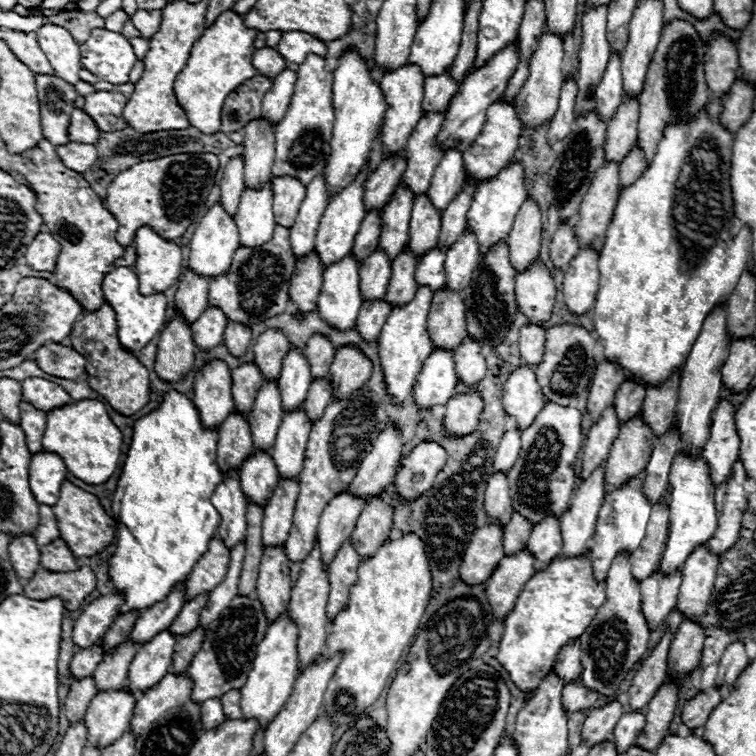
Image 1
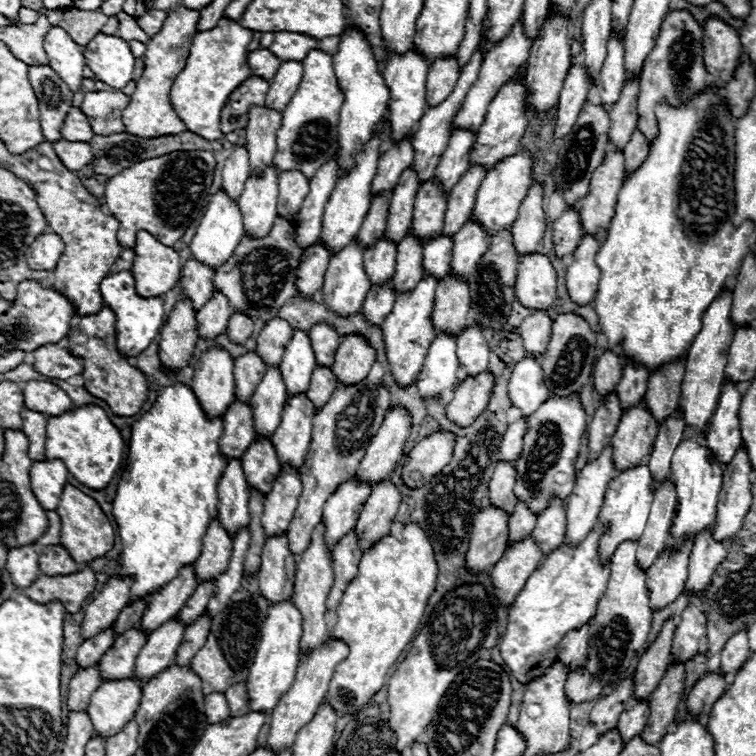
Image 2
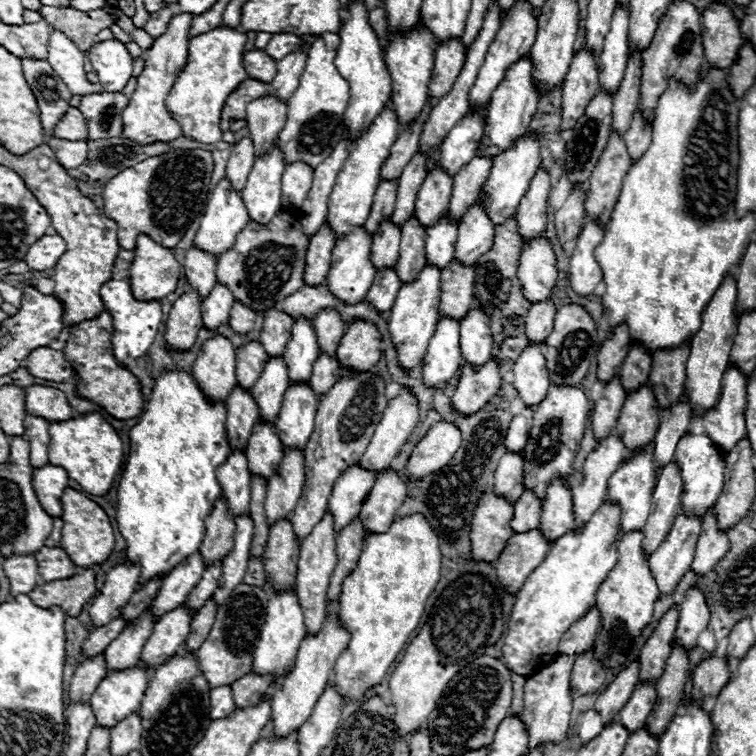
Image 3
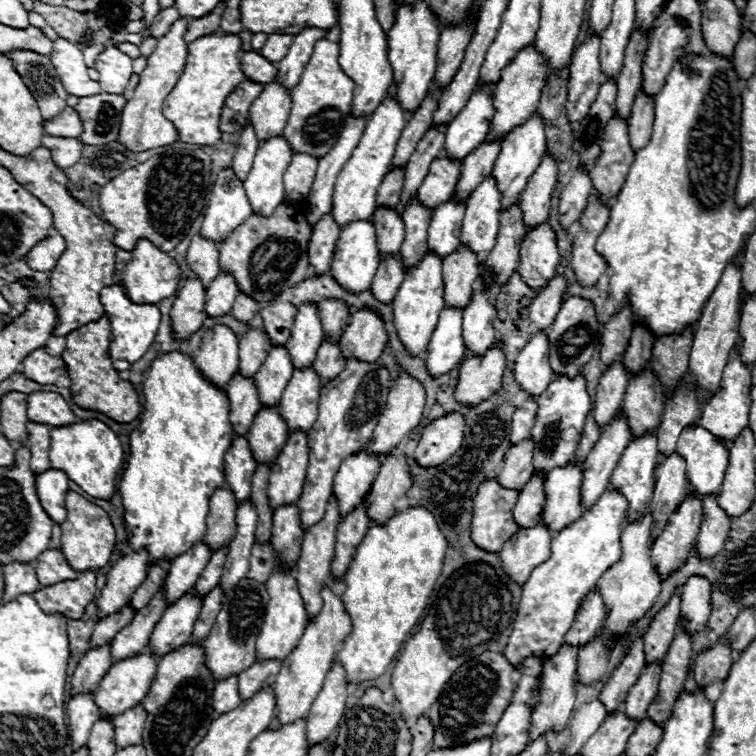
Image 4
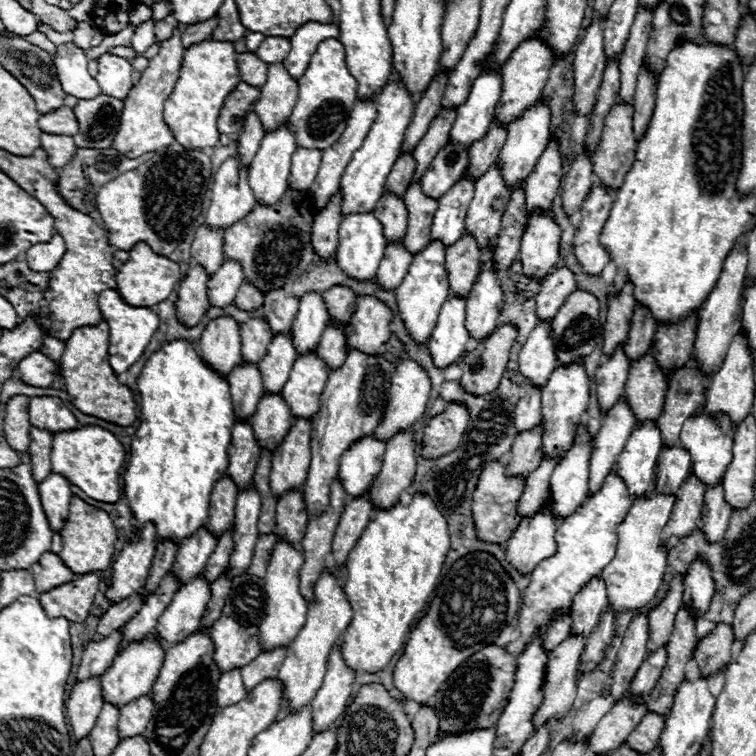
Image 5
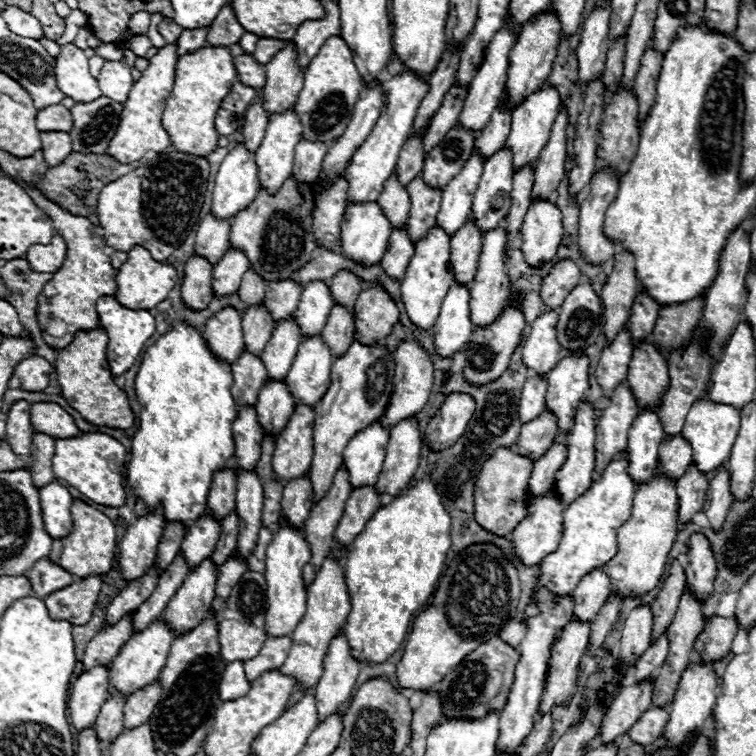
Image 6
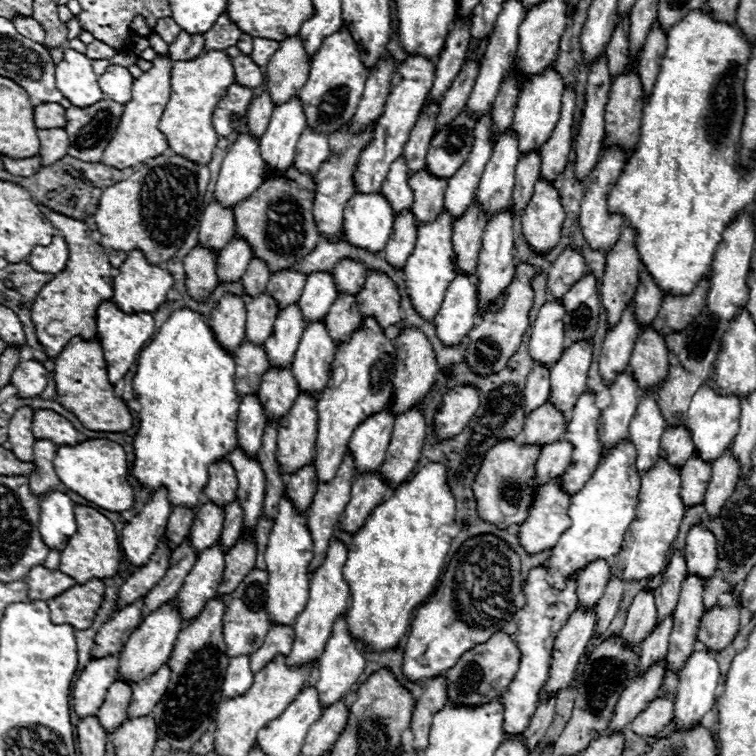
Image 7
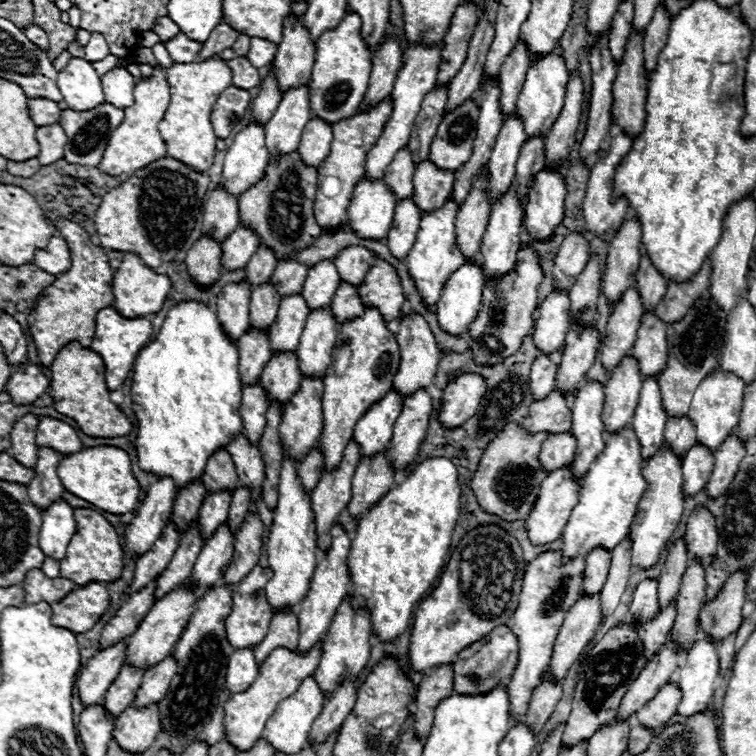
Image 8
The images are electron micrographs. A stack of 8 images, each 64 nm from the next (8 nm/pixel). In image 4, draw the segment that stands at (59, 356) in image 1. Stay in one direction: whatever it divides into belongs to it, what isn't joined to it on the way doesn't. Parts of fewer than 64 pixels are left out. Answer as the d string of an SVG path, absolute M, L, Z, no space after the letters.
M34 350L30 358L22 360L20 372L38 384L54 384L62 374L66 374L66 366L62 358L54 358L42 350Z

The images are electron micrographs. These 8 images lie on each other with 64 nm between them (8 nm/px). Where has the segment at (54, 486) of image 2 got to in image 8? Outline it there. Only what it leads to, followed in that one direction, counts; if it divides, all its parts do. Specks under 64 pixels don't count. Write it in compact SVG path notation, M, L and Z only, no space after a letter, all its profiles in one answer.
M58 500L48 510L42 512L38 544L42 546L42 552L46 556L62 562L74 532L76 532L74 510L64 500Z

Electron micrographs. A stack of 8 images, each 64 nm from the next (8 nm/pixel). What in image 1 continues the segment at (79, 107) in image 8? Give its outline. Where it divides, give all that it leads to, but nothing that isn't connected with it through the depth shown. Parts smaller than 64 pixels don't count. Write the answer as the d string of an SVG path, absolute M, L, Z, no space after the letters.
M44 24L38 28L38 44L54 66L54 72L74 86L80 80L78 72L82 70L82 64L80 44L70 36L70 32L56 24Z

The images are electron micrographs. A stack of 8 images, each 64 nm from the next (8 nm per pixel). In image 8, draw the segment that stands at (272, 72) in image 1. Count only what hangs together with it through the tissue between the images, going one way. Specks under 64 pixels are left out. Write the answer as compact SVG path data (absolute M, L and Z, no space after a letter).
M242 56L234 58L228 62L230 70L232 70L232 86L242 88L242 90L250 90L254 86L260 84L260 74L254 66L250 66L250 62Z

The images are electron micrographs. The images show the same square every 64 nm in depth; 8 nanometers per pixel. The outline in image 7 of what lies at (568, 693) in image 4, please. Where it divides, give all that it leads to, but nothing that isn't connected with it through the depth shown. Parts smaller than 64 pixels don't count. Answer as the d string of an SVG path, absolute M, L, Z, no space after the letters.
M576 608L574 614L570 614L570 620L566 622L566 626L562 626L554 642L550 678L546 680L544 686L546 692L550 694L560 692L572 682L574 670L580 658L584 656L590 638L594 636L594 628L596 628L596 608L588 612Z

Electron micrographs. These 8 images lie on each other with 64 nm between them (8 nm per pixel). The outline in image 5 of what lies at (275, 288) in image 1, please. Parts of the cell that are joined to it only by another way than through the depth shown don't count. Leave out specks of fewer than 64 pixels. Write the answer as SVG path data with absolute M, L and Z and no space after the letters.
M286 188L286 194L274 206L254 204L252 212L246 214L238 224L226 228L224 254L228 260L240 260L244 276L254 282L262 292L284 286L288 280L300 276L312 266L314 248L310 242L310 228L314 218L314 206L308 192Z

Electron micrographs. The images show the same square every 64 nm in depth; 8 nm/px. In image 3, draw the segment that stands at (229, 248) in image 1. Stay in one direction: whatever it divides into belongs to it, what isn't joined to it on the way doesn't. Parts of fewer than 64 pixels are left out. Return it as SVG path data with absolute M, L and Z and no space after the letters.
M222 178L210 192L206 212L196 232L196 246L220 256L236 240L236 234L246 226L248 210L240 192L234 192L232 184Z

